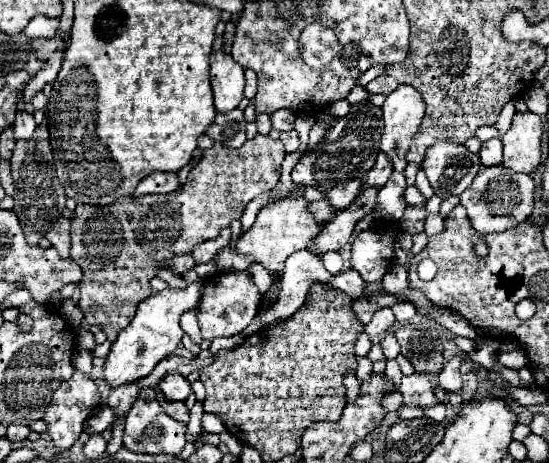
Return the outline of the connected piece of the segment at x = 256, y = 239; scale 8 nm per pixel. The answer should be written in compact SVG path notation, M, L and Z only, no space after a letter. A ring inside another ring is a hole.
M300 196L300 198L284 198L278 202L272 202L268 206L264 206L258 216L256 222L252 224L252 228L248 232L244 232L236 244L236 252L242 256L250 256L256 262L260 262L270 274L276 276L274 286L270 286L270 290L280 292L280 280L282 280L282 272L284 272L284 262L292 252L304 250L308 248L308 242L320 234L322 224L316 222L308 212L306 212L308 202Z

